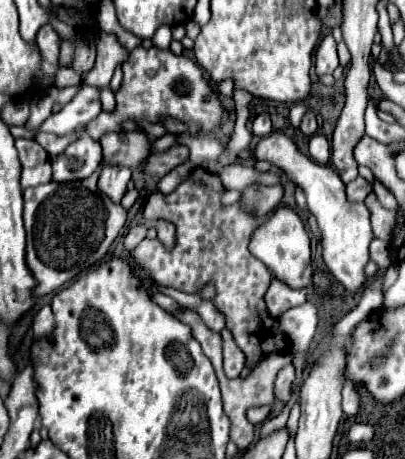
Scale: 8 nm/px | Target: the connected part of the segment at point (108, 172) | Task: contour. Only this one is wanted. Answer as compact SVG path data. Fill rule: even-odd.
M101 164L99 190L107 194L113 202L121 200L121 196L127 190L129 180L131 180L131 168L117 166L117 164Z

